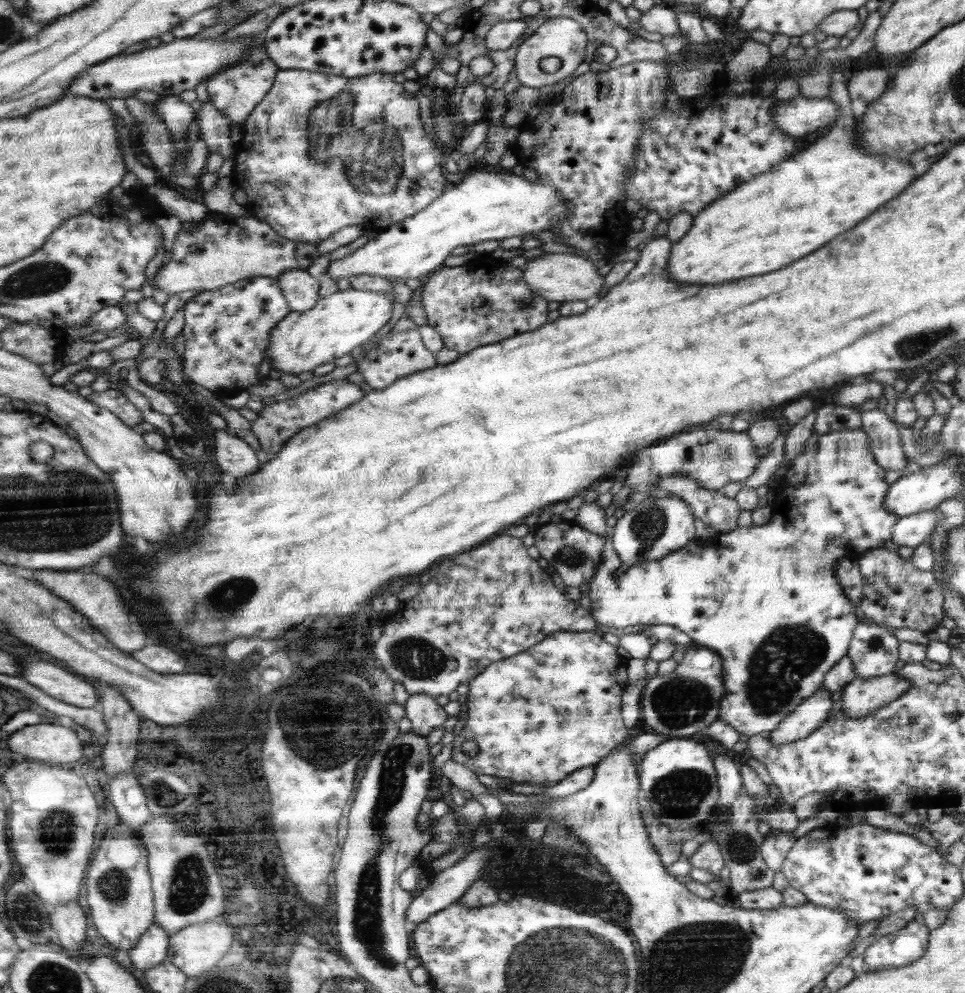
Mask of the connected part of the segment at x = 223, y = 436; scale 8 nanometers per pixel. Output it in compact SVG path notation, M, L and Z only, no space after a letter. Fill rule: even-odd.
M226 430L216 432L216 455L222 470L234 478L250 476L261 466L256 452L244 442L244 439L232 436Z

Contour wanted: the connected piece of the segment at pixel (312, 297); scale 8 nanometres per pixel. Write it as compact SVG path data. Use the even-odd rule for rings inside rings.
M288 270L280 273L276 279L292 311L306 312L320 300L318 290L321 280L311 276L308 271Z

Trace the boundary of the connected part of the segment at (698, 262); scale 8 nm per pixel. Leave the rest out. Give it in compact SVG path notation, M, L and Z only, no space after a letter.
M841 67L834 68L834 71L831 75L831 86L830 94L828 98L835 101L835 103L840 107L841 110L844 110L844 120L840 120L840 124L836 124L836 128L832 128L828 132L826 138L818 140L816 144L812 144L810 148L802 150L800 154L792 156L790 160L784 160L782 164L778 164L776 168L764 172L762 175L756 176L752 180L748 180L746 183L740 184L740 187L737 187L734 191L728 192L728 195L720 196L719 200L716 200L714 203L708 204L707 208L700 212L698 216L694 218L692 222L691 230L684 234L684 238L678 240L676 244L672 243L672 250L670 250L670 258L668 258L668 275L674 280L680 280L680 282L688 282L688 284L716 284L716 282L724 282L724 280L734 280L734 278L746 278L746 276L754 276L754 274L766 274L766 272L774 272L774 270L780 270L784 268L786 264L792 264L794 260L800 260L808 254L812 254L814 250L822 248L826 242L830 242L832 238L836 238L838 234L842 234L844 230L850 230L854 228L858 222L862 222L864 218L868 218L872 212L876 212L882 204L886 204L888 200L900 196L914 180L916 180L916 174L914 174L914 166L910 162L902 162L902 158L888 158L888 156L882 156L882 154L866 154L858 142L856 142L856 136L854 136L854 128L856 128L855 118L850 116L851 108L851 98L849 92L847 91L847 79L842 73Z

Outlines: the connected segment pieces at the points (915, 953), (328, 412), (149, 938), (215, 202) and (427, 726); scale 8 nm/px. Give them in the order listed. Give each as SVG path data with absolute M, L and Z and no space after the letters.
M912 920L900 930L875 941L864 953L865 972L903 967L921 958L929 942L930 929L920 920Z
M347 378L326 382L326 384L316 386L313 390L308 390L305 394L266 405L258 412L257 420L250 422L251 429L254 436L259 440L261 450L276 455L282 451L284 444L289 443L292 436L300 431L305 431L306 428L316 423L321 423L324 419L328 419L340 411L346 410L358 400L364 399L364 396L365 392L362 390L362 386L352 384Z
M158 921L154 922L136 948L130 951L135 967L147 973L148 970L167 962L170 958L171 935Z
M231 175L219 179L216 186L210 191L205 192L204 200L211 211L233 216L250 216L250 212L244 205L239 205L233 199L233 194L237 186L232 180Z
M414 693L404 706L405 716L412 722L411 732L429 735L434 728L446 722L447 714L432 695Z

